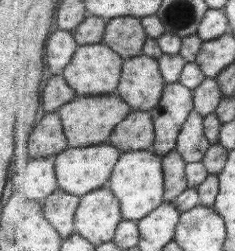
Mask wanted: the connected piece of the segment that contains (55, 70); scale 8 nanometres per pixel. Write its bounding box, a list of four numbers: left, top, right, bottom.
[46,29,81,74]

